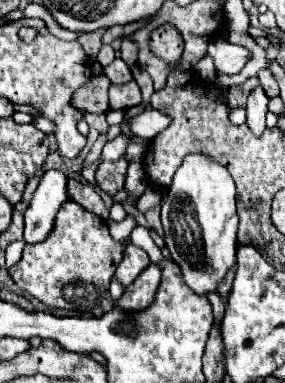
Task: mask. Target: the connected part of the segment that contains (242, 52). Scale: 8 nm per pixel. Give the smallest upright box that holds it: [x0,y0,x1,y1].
[208,38,252,74]

